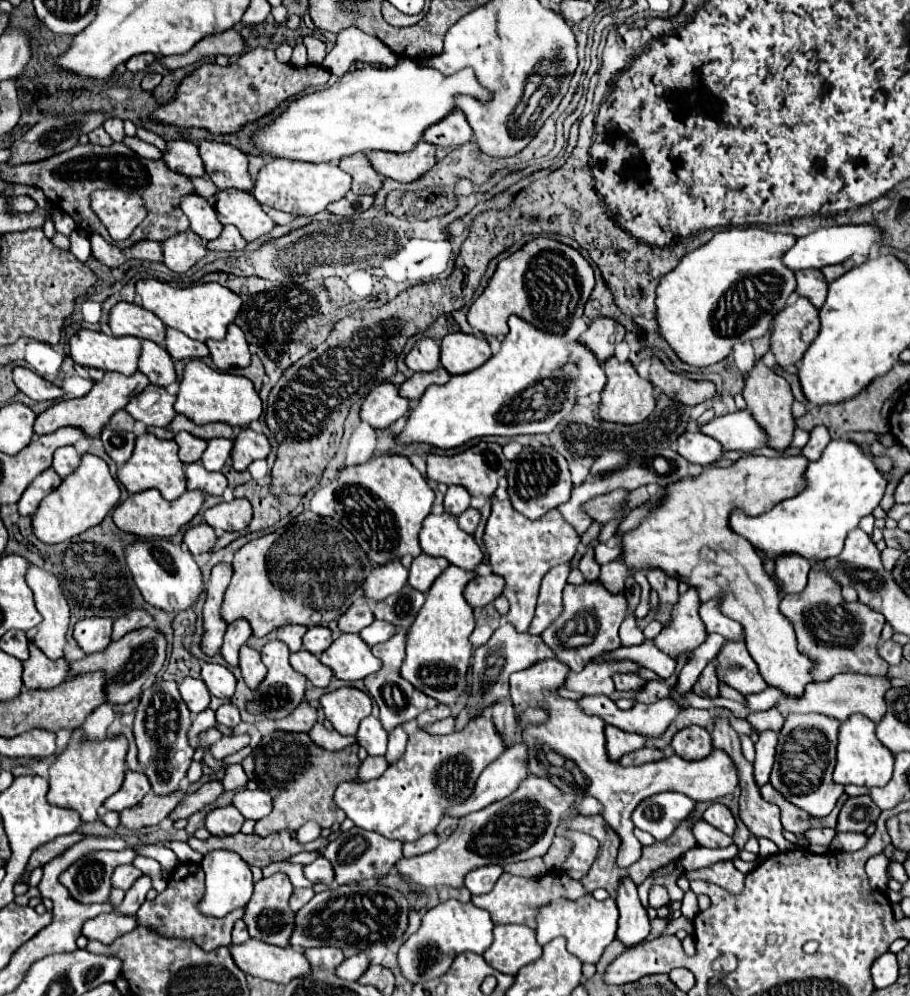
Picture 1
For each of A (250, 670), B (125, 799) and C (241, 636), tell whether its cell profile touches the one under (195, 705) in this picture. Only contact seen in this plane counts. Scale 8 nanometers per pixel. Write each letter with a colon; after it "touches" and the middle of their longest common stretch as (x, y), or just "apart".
A: apart
B: apart
C: apart

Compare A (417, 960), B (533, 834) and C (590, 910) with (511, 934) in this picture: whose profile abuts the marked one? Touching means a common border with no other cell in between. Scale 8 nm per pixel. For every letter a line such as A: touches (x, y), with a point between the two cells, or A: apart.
A: touches (491, 942)
B: apart
C: touches (536, 938)

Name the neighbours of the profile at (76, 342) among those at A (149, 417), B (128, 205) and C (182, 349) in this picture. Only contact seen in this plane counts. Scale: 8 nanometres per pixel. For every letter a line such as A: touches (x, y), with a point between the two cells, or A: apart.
A: apart
B: apart
C: apart

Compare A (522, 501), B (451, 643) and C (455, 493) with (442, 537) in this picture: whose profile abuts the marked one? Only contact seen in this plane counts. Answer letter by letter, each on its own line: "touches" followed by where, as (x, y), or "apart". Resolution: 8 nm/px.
A: apart
B: touches (461, 567)
C: touches (450, 513)

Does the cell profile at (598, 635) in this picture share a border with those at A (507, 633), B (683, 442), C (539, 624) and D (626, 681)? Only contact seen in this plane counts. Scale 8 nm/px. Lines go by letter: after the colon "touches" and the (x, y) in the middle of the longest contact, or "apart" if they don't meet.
A: touches (550, 648)
B: apart
C: touches (562, 608)
D: apart

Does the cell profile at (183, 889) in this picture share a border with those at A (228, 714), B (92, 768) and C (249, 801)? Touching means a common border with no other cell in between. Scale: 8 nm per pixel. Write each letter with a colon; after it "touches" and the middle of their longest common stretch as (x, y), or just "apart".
A: apart
B: apart
C: apart

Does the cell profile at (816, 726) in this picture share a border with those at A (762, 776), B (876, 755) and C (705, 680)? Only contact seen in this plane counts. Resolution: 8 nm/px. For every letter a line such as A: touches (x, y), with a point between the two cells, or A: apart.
A: touches (774, 757)
B: touches (836, 758)
C: apart

